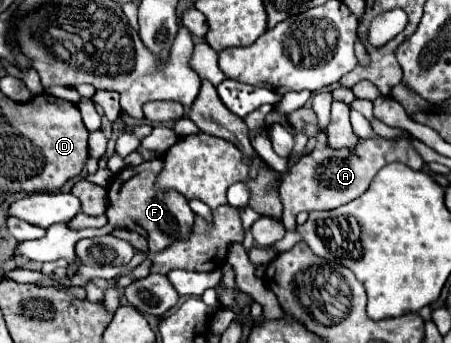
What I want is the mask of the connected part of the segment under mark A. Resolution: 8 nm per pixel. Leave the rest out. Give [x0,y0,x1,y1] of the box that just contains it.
[279,133,423,229]

